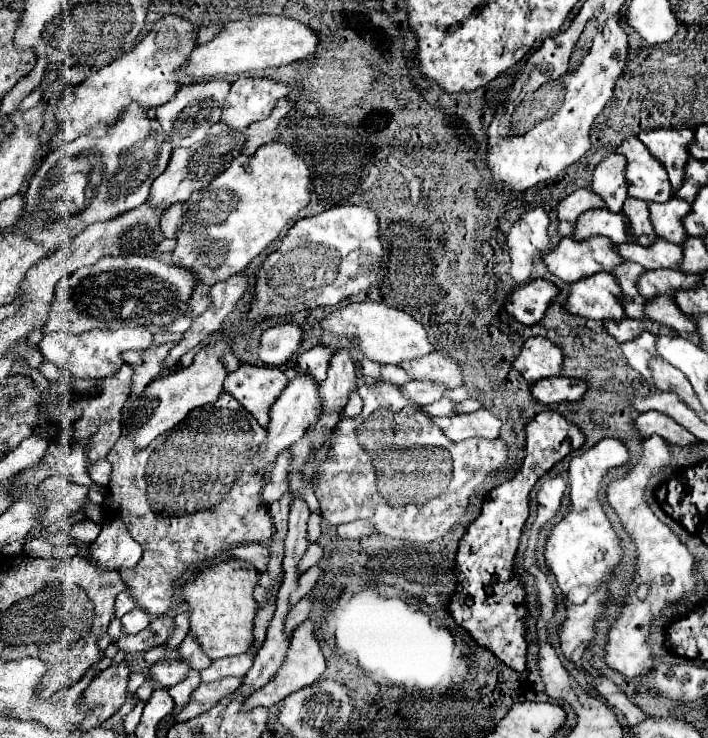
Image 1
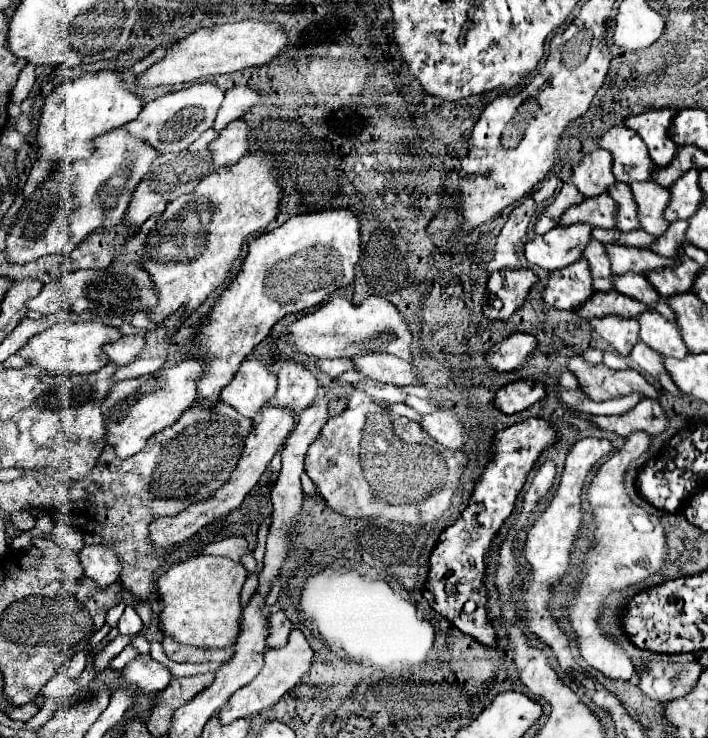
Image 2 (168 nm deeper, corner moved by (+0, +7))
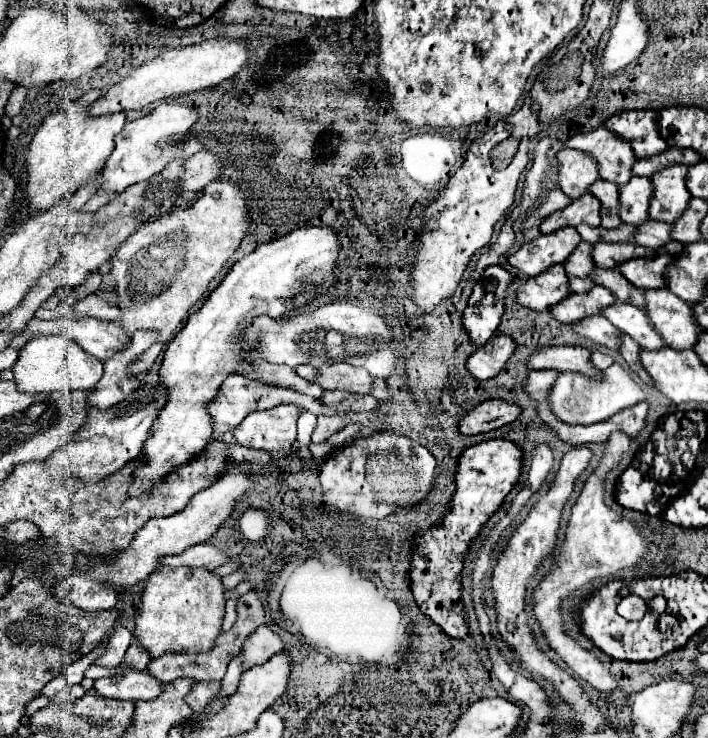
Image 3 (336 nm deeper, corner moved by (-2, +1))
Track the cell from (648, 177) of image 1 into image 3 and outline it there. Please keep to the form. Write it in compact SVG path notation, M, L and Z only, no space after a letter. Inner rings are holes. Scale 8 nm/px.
M597 128L587 134L575 134L567 140L567 148L589 152L599 162L599 174L603 180L609 180L617 186L631 180L631 168L637 162L637 156L627 140L621 140L615 132L607 128Z

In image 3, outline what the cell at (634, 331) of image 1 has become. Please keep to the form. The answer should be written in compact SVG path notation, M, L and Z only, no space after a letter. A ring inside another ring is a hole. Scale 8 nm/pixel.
M595 286L587 294L571 294L567 300L553 306L551 314L563 324L575 324L577 320L585 320L593 314L599 314L609 304L615 304L613 292Z

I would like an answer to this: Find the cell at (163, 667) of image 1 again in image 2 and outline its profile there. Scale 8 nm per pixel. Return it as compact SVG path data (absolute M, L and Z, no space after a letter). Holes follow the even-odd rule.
M141 654L123 668L123 678L125 686L133 692L149 694L161 692L169 684L171 674L163 664L155 662L149 654Z

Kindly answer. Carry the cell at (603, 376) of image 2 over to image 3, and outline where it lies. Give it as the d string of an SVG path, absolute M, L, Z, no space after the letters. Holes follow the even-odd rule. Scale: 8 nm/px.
M551 346L535 352L527 362L533 370L559 370L559 372L585 372L585 376L601 376L591 364L591 354L581 346Z

